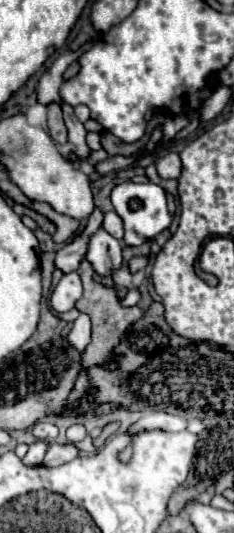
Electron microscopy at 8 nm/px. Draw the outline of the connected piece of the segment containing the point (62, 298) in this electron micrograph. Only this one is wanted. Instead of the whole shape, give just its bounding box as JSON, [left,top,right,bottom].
[50,272,82,312]

